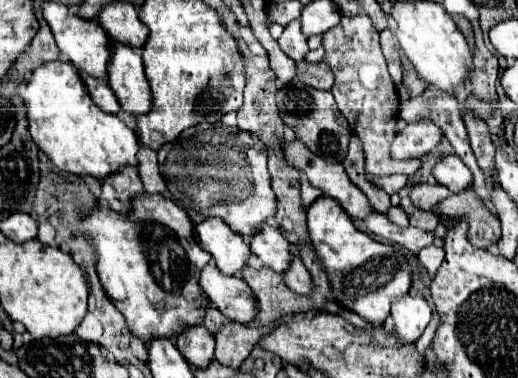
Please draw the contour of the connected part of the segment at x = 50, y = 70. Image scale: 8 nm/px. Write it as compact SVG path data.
M63 61L41 65L31 73L29 83L19 85L17 93L27 105L33 141L55 163L55 167L79 177L89 175L95 179L105 179L107 175L113 175L113 171L119 171L127 165L137 167L139 139L117 117L121 107L115 93L105 79L85 77L85 85L77 69Z

